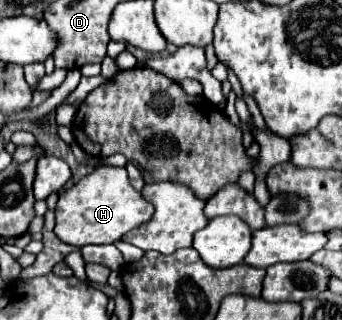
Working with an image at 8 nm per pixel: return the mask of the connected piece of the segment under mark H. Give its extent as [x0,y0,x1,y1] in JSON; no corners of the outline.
[55,166,155,246]

